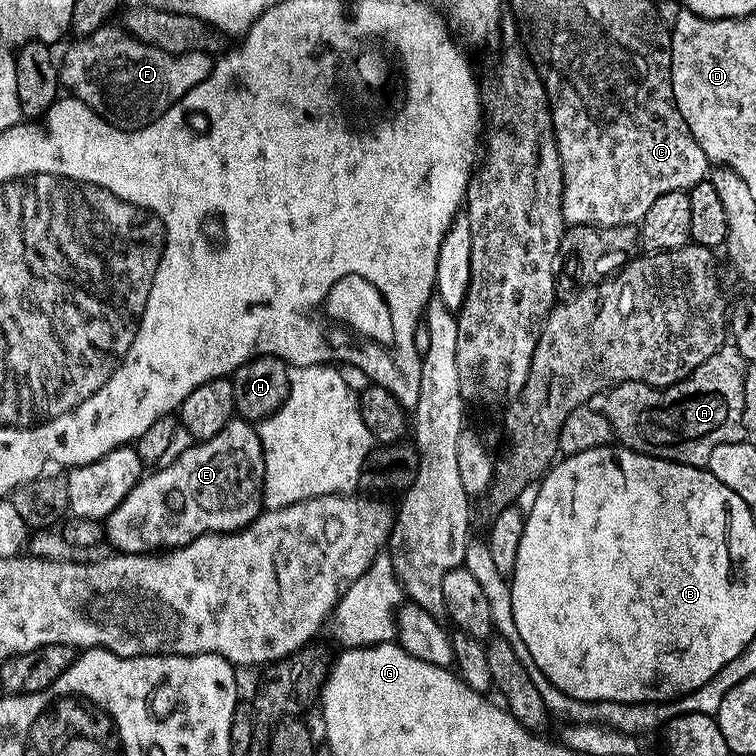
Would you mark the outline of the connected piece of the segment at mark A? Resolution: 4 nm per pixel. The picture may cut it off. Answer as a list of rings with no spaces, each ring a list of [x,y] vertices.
[[[731,342],[725,343],[702,366],[668,388],[627,380],[594,394],[590,406],[610,422],[613,437],[643,456],[657,456],[703,468],[714,446],[741,442],[744,434],[744,370],[746,361]]]

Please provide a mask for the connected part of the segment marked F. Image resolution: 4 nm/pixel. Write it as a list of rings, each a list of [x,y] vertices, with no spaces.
[[[102,27],[77,39],[77,44],[69,46],[64,61],[59,61],[58,71],[61,85],[115,128],[146,127],[212,73],[214,60],[209,53],[184,52],[176,56],[112,27]]]

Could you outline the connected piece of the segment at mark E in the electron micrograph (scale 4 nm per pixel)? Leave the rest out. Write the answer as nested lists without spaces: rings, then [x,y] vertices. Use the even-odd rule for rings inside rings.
[[[233,418],[218,434],[214,434],[214,438],[193,443],[180,454],[179,458],[170,462],[170,466],[157,467],[149,472],[152,472],[149,476],[148,473],[141,475],[140,480],[130,490],[130,494],[126,494],[124,501],[106,517],[106,540],[109,545],[112,543],[116,547],[113,549],[117,553],[152,554],[157,550],[180,548],[184,544],[189,544],[194,538],[205,536],[207,532],[237,532],[239,528],[245,528],[251,520],[255,520],[264,508],[264,451],[259,431],[247,420]]]

